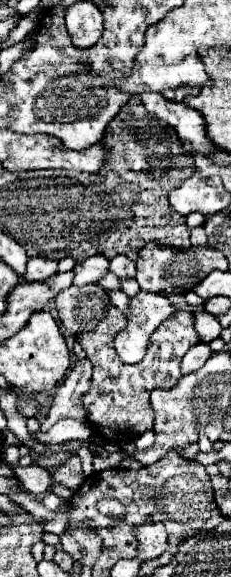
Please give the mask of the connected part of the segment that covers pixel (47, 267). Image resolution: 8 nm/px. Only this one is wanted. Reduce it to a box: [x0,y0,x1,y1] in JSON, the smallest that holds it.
[26,257,58,281]

